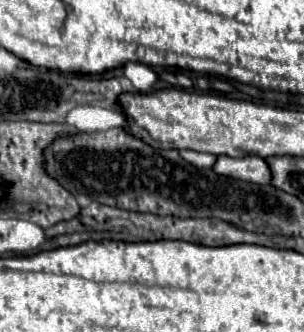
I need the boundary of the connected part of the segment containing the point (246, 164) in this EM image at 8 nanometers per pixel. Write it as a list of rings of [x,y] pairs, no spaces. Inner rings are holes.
[[[217,156],[213,168],[215,174],[253,182],[253,184],[269,184],[271,172],[267,170],[267,164],[259,156],[243,156],[243,158],[231,158],[231,156]]]

